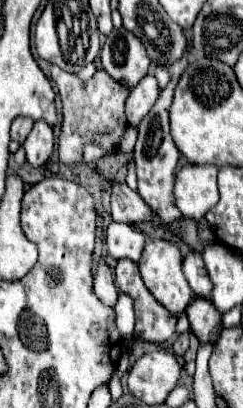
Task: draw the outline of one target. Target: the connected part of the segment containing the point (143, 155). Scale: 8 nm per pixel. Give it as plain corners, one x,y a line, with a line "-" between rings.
190,43
186,47
186,55
182,55
182,59
178,59
178,63
172,63
168,67
170,71
170,83
160,91
154,107
150,109
150,113
142,119
142,123
138,125
138,141
134,147
134,159
136,159
136,175
138,175
138,193
140,197
152,207
152,211
162,219
162,221
174,221
180,219
180,211
178,207
174,207
174,175
176,175
176,165
178,165
178,149
172,141
170,135
170,123
168,123
168,109
170,103
174,99
174,89
178,85
178,79
182,77
182,71
186,71
188,67
188,55
190,55

